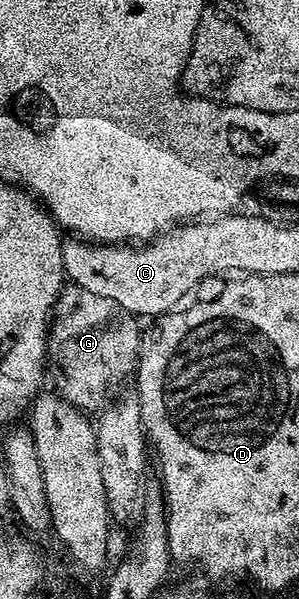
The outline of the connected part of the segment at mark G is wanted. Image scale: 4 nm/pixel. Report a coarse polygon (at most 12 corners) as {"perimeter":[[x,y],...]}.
{"perimeter":[[67,283],[46,358],[57,394],[97,409],[144,335],[120,302]]}

